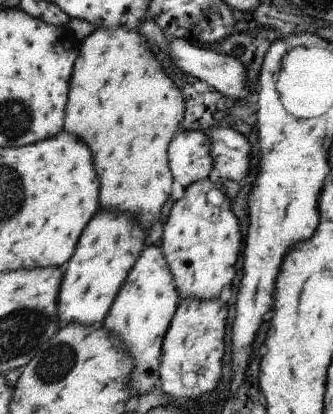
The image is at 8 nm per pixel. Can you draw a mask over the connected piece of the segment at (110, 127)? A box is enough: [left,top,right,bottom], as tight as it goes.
[66,26,184,226]

